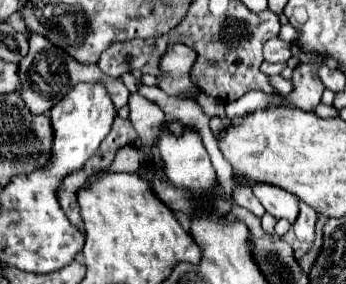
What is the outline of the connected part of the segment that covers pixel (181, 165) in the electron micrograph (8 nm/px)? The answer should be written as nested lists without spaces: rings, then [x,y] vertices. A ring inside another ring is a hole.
[[[187,129],[181,137],[173,137],[171,133],[163,133],[159,137],[159,141],[157,141],[157,149],[159,149],[159,159],[163,161],[165,175],[177,187],[189,189],[193,193],[207,193],[207,191],[215,189],[217,175],[215,175],[215,169],[213,169],[213,165],[209,161],[209,155],[207,155],[207,151],[203,147],[203,141],[201,141],[197,131]]]

